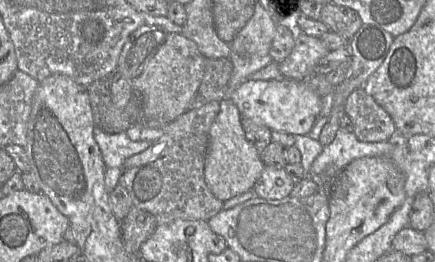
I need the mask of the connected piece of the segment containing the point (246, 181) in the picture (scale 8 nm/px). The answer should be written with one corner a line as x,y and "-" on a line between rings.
229,98
220,101
219,105
220,111
210,127
204,175
213,195
225,202
252,190
265,165
261,154
245,137
237,106

